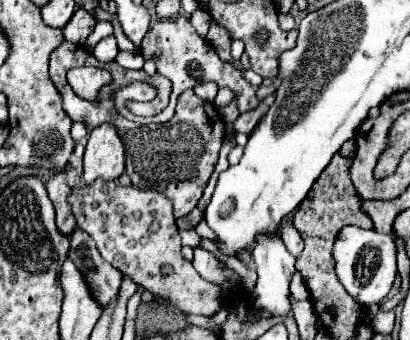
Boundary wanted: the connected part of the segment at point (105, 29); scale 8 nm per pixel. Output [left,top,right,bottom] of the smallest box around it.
[84,20,112,52]

